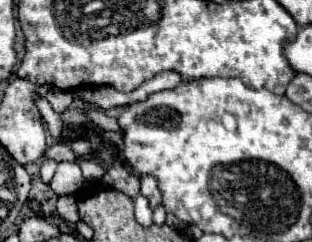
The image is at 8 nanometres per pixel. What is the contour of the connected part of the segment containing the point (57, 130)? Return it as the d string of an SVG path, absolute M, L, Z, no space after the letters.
M37 100L37 108L39 108L39 112L41 112L41 116L43 116L43 120L47 122L47 126L49 126L49 132L51 132L51 136L57 136L57 138L61 138L61 116L57 114L57 112L53 112L53 108L51 108L51 104L47 102L47 100Z

